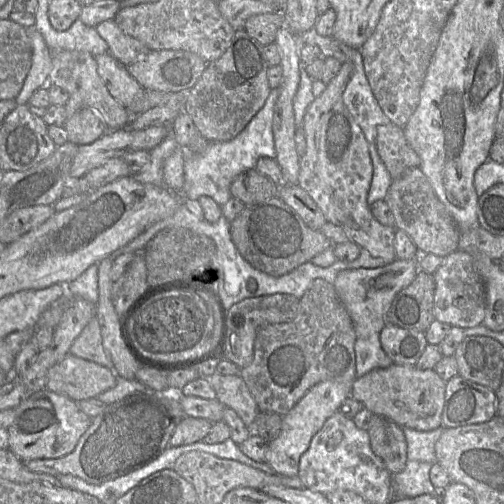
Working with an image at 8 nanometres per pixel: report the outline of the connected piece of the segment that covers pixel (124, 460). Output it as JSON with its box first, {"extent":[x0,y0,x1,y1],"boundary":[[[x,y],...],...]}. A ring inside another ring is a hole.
{"extent":[23,389,176,484],"boundary":[[[151,389],[131,394],[122,400],[106,405],[102,413],[92,418],[88,430],[79,439],[75,449],[60,458],[34,459],[23,462],[31,472],[52,476],[72,475],[91,484],[102,484],[141,469],[156,460],[167,448],[176,427],[174,418],[161,400],[161,394]]]}

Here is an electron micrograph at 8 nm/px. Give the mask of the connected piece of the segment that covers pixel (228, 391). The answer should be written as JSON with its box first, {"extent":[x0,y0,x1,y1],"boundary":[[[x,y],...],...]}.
{"extent":[209,372,260,430],"boundary":[[[215,372],[209,381],[216,392],[216,399],[226,408],[234,410],[251,430],[260,410],[239,373],[220,375]]]}

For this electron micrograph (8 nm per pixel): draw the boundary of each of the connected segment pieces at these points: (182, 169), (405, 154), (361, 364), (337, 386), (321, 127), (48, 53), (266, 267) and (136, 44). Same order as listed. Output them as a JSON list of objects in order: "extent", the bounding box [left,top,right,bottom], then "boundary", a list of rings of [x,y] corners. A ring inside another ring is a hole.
[{"extent":[163,89,279,207],"boundary":[[[271,89],[263,107],[251,119],[245,129],[235,138],[210,145],[200,153],[177,147],[165,160],[163,180],[165,187],[182,193],[184,199],[198,200],[201,196],[211,197],[221,207],[232,198],[230,186],[241,173],[254,169],[261,157],[276,158],[272,121],[279,89]]]},{"extent":[376,123,420,179],"boundary":[[[394,123],[377,127],[376,146],[392,179],[399,178],[408,168],[420,166],[420,157],[407,142],[403,128]]]},{"extent":[354,333,392,378],"boundary":[[[374,333],[367,338],[357,338],[354,349],[357,378],[373,369],[386,368],[392,364],[381,346],[380,333]]]},{"extent":[266,380,353,477],"boundary":[[[326,380],[315,384],[294,407],[282,417],[281,432],[269,442],[266,463],[277,473],[286,477],[298,476],[299,460],[309,448],[313,436],[325,421],[337,412],[341,404],[351,395],[353,383]]]},{"extent":[298,60,397,264],"boundary":[[[351,60],[342,63],[339,73],[305,112],[302,128],[307,147],[300,158],[298,186],[312,197],[327,222],[343,229],[349,241],[389,264],[396,259],[394,238],[397,229],[382,225],[371,213],[367,196],[373,167],[368,142],[342,100],[353,70]]]},{"extent":[16,27,53,105],"boundary":[[[35,27],[27,28],[32,43],[32,65],[23,87],[16,97],[17,105],[27,104],[32,94],[40,88],[49,88],[48,77],[52,69],[53,52],[47,46],[42,34]]]},{"extent":[230,196,333,277],"boundary":[[[278,196],[254,205],[246,205],[230,222],[231,239],[243,259],[253,268],[279,277],[309,262],[314,256],[333,247],[320,231],[308,227],[298,213]]]},{"extent":[96,20,150,66],"boundary":[[[106,20],[96,27],[107,42],[109,53],[122,65],[128,66],[150,51],[139,40],[124,33],[114,20]]]}]

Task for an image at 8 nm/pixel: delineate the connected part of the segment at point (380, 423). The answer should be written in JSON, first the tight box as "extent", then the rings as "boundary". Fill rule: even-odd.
{"extent":[368,416,407,474],"boundary":[[[376,416],[368,429],[370,445],[391,474],[401,472],[407,463],[407,441],[402,428],[392,420]]]}

